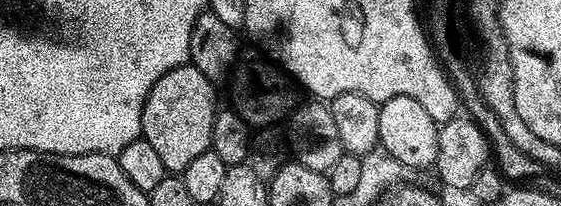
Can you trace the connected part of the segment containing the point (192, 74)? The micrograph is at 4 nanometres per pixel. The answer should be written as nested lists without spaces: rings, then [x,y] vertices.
[[[184,65],[169,69],[149,89],[147,100],[141,113],[141,138],[149,141],[161,157],[161,165],[169,173],[181,173],[201,153],[211,149],[213,121],[217,114],[215,107],[216,84],[201,69]]]

